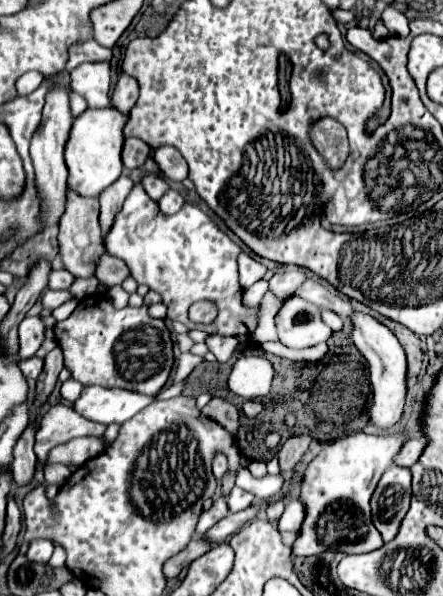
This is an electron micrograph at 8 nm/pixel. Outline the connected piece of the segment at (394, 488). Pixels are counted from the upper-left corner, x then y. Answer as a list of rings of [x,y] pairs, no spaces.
[[[391,466],[379,480],[373,496],[373,524],[383,536],[383,542],[391,542],[405,518],[411,502],[411,470]]]

